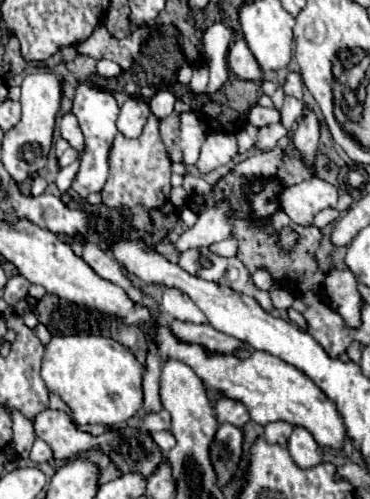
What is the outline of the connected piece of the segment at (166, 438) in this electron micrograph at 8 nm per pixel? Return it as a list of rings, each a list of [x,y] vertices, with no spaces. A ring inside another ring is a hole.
[[[159,431],[159,433],[149,433],[151,437],[153,437],[153,441],[159,445],[159,449],[163,449],[163,451],[169,451],[169,449],[173,449],[173,445],[175,445],[175,437],[169,433],[169,431]]]

